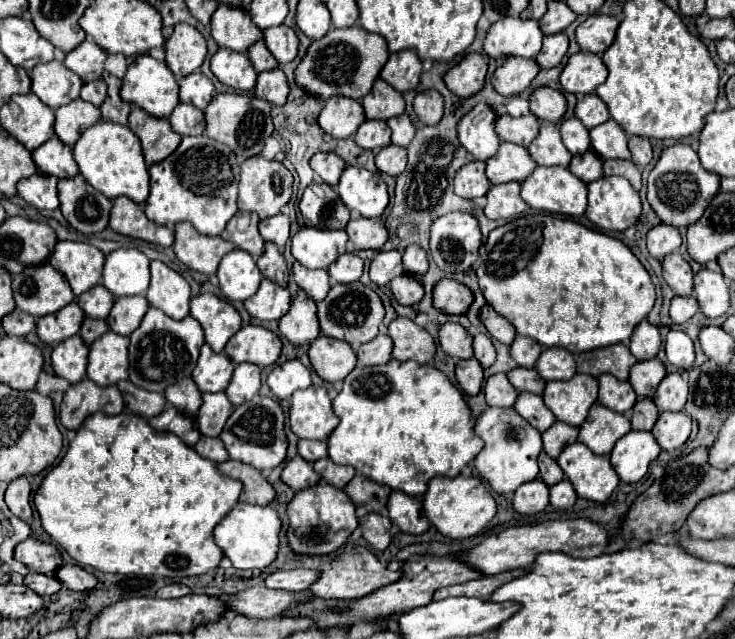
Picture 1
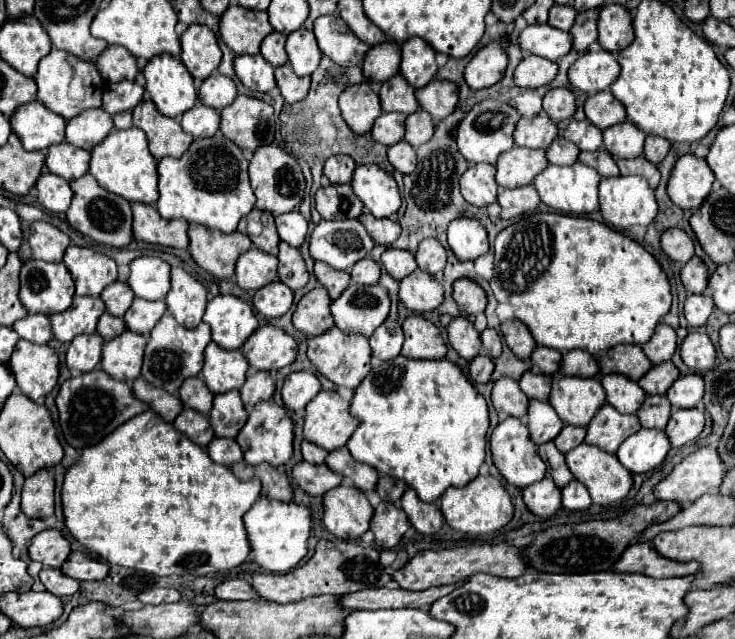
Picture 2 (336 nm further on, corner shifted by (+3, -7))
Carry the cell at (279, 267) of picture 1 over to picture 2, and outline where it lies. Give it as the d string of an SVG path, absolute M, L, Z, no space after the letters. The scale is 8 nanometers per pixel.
M285 241L279 243L279 281L283 281L293 291L305 287L309 281L309 273L301 251L287 245Z

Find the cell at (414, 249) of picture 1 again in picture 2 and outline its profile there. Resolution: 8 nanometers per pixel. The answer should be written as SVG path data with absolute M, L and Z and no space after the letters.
M423 239L419 243L415 257L417 257L417 265L431 275L439 275L447 263L447 251L437 239Z

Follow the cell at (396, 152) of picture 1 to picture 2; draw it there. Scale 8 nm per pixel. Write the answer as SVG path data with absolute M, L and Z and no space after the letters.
M399 141L399 143L389 147L389 161L397 171L401 171L405 175L405 173L415 171L417 155L415 155L415 149L409 143Z

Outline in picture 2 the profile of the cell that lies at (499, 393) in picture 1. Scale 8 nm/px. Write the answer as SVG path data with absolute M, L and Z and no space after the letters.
M503 377L503 379L495 381L491 399L493 399L493 407L501 415L511 415L511 417L519 417L521 419L527 413L529 399L521 391L519 383L509 379L509 377Z

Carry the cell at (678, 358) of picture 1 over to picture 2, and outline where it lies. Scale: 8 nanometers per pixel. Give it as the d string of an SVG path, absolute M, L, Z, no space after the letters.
M689 333L681 345L681 359L689 369L693 369L697 373L705 373L707 369L711 369L715 365L717 349L711 343L709 335Z

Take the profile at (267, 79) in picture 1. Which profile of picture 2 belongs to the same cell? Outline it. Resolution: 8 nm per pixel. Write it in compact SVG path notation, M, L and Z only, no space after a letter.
M283 65L275 69L275 79L277 79L277 87L281 89L285 103L303 101L311 89L311 77L295 75L291 65Z

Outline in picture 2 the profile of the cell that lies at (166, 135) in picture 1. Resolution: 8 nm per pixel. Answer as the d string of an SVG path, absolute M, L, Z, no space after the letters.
M143 101L133 109L133 125L145 131L155 159L163 159L167 155L181 157L193 141L191 135L183 131L181 123L161 115L153 101Z

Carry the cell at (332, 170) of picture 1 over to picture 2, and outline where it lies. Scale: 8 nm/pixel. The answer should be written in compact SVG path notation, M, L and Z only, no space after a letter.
M333 155L325 161L323 173L331 183L349 183L355 171L355 161L349 155Z

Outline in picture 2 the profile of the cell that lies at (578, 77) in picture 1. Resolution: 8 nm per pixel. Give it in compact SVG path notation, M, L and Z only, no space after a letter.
M587 51L583 53L569 69L569 81L575 89L585 91L587 95L605 91L619 77L621 65L617 57L609 51Z

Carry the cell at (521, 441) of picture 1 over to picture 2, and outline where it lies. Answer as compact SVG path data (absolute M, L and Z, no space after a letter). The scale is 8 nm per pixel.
M507 417L505 421L501 421L501 423L495 427L489 443L491 443L493 463L497 465L497 469L501 471L501 475L503 475L509 483L513 483L513 485L517 485L517 487L527 487L527 485L531 485L531 483L535 483L535 481L541 481L541 479L545 477L547 465L545 465L543 459L539 457L537 445L531 441L529 429L527 429L527 425L525 425L521 419L517 419L517 417Z

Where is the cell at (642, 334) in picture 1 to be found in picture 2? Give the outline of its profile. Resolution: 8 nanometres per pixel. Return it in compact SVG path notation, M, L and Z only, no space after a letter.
M661 323L655 329L655 335L651 337L651 341L643 345L645 355L651 359L653 365L669 361L673 357L675 349L677 349L677 333L667 323Z

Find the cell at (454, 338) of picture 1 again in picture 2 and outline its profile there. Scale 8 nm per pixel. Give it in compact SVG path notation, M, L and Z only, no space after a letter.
M457 317L447 325L447 339L451 347L467 361L481 353L481 339L473 323L465 317Z

